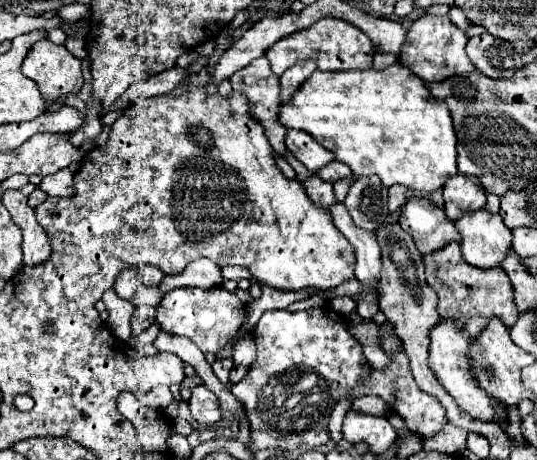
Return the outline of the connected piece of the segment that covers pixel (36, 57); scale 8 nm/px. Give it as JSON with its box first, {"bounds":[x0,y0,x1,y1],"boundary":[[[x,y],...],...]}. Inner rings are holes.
{"bounds":[21,39,83,111],"boundary":[[[49,39],[39,41],[37,45],[33,45],[33,49],[29,51],[29,55],[23,61],[21,71],[25,73],[25,77],[33,79],[35,85],[39,87],[43,99],[45,99],[45,111],[51,109],[51,105],[61,103],[65,105],[67,95],[69,93],[79,93],[83,87],[83,77],[81,77],[81,61],[75,59],[63,45],[55,45]]]}

